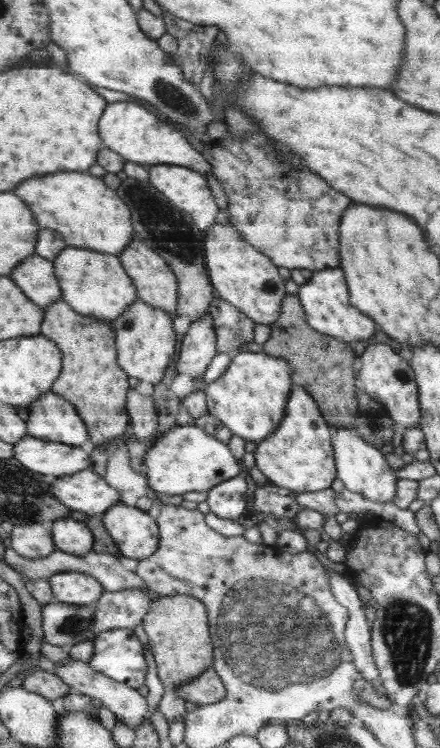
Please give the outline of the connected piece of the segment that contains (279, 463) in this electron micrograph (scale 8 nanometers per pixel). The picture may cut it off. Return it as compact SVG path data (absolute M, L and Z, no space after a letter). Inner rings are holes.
M296 385L292 390L291 400L287 402L286 416L279 428L270 437L257 443L255 465L276 486L298 493L311 493L331 488L336 478L334 454L330 444L329 424L324 422L323 414L318 412L318 403L304 387Z

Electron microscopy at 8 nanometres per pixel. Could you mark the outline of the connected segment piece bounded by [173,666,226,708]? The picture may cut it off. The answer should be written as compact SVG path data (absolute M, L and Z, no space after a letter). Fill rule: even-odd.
M214 667L204 669L200 676L188 684L178 685L173 688L173 692L185 702L191 702L194 705L205 706L215 704L226 697L226 690L222 680Z

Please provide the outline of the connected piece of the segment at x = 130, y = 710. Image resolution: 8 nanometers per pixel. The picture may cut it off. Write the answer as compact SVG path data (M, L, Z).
M70 656L66 663L56 663L55 666L53 673L69 685L73 692L98 699L103 706L114 712L118 721L122 721L130 728L135 729L140 726L149 716L148 702L136 689L132 689L131 686L126 686L126 684L108 678L100 671L92 669L90 662L83 662Z

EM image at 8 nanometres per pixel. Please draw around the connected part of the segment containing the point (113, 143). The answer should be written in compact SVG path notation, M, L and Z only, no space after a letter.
M112 102L100 118L100 134L104 134L106 148L120 152L127 161L132 161L147 167L151 165L178 165L212 174L211 163L202 154L198 154L181 132L162 124L152 112L148 112L140 103Z

